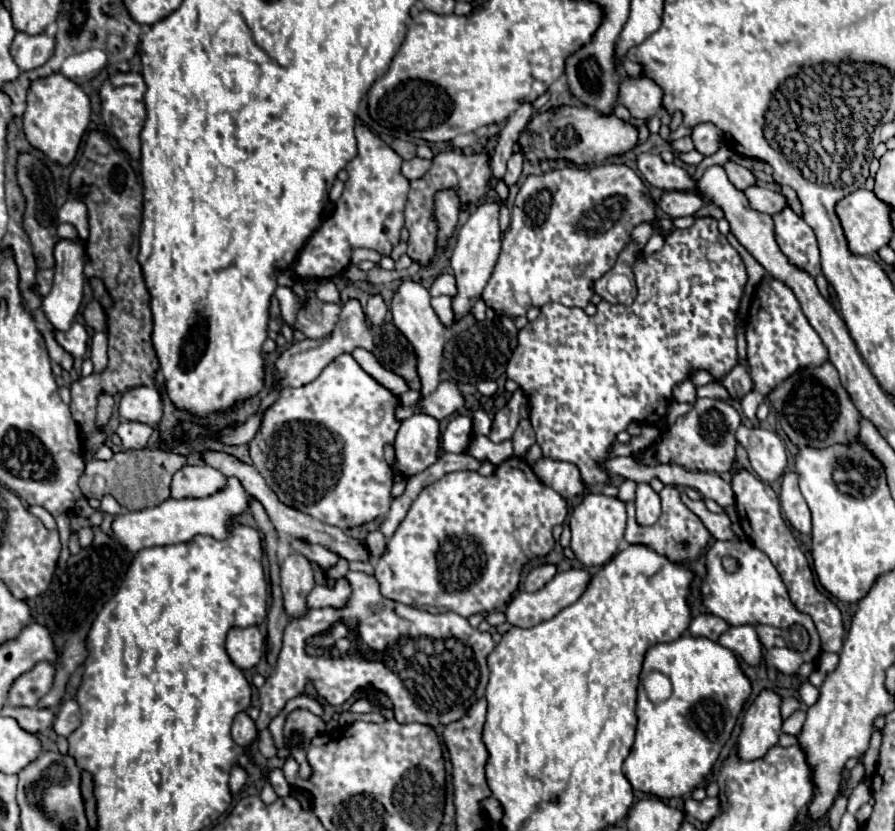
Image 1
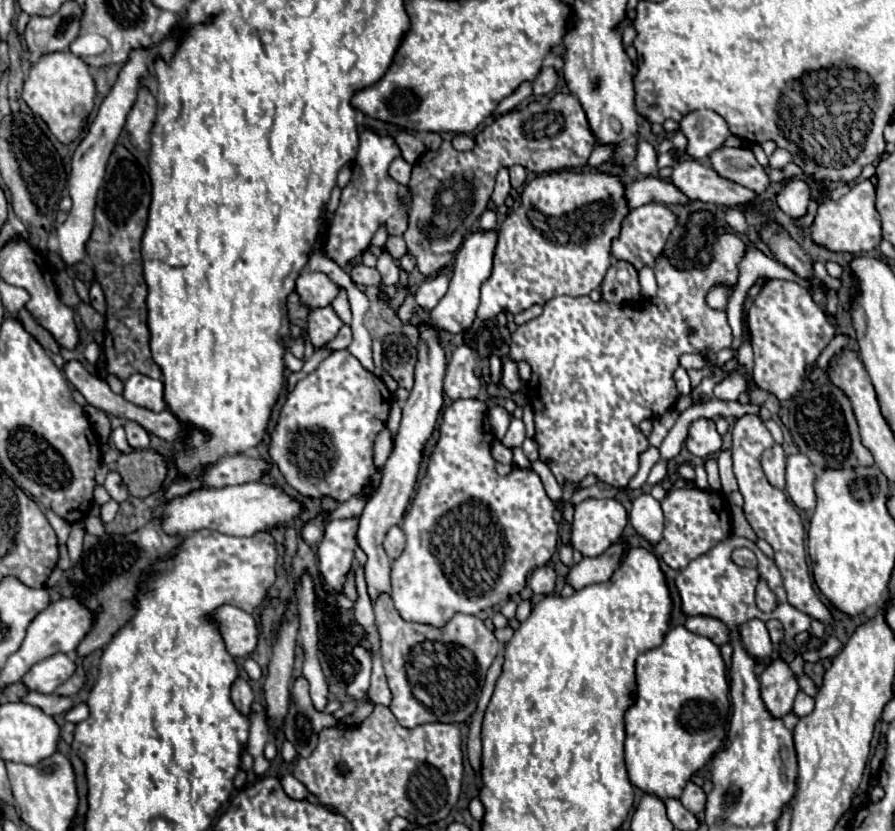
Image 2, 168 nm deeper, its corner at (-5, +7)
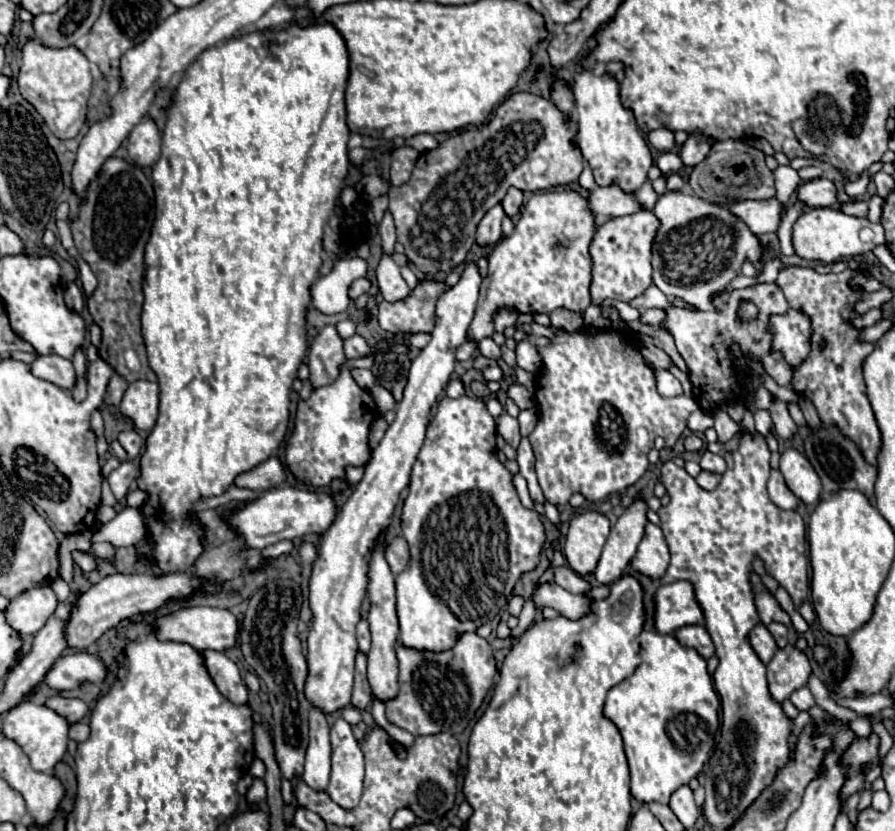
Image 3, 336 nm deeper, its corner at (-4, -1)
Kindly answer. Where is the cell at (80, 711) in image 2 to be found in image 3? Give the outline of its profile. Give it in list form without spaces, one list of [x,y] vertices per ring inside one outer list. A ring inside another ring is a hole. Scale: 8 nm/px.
[[[74,723],[72,727],[70,727],[70,739],[74,739],[74,741],[86,741],[86,737],[90,735],[90,727],[86,725],[86,723]]]

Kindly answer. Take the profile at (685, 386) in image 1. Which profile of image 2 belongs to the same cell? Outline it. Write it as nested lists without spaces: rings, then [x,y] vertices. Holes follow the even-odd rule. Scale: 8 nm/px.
[[[679,367],[673,373],[673,379],[675,379],[675,385],[677,385],[677,391],[680,395],[689,395],[691,393],[691,381],[689,381],[689,375],[683,367]]]

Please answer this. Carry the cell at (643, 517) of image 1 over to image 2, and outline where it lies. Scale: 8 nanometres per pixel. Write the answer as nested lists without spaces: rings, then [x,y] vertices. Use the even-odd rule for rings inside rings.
[[[643,493],[633,501],[629,521],[635,527],[635,531],[641,537],[645,537],[649,543],[657,543],[663,535],[661,503],[649,493]]]

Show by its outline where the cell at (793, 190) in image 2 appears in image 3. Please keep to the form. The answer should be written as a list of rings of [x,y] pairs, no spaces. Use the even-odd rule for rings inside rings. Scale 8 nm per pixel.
[[[814,179],[798,187],[798,199],[804,201],[806,207],[836,207],[838,189],[828,179]]]

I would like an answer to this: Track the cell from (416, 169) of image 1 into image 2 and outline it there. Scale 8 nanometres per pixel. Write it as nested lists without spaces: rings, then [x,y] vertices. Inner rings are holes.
[[[397,157],[397,159],[391,163],[391,167],[389,167],[389,175],[391,175],[395,181],[407,185],[409,179],[411,179],[411,165],[407,165],[407,161],[403,161],[403,157]]]

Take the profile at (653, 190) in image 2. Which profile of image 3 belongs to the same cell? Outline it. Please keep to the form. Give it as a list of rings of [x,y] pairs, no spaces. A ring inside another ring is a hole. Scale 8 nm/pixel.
[[[618,185],[594,187],[586,201],[590,201],[590,211],[594,213],[596,225],[602,225],[614,217],[632,215],[632,213],[640,211],[636,197],[624,193]]]

